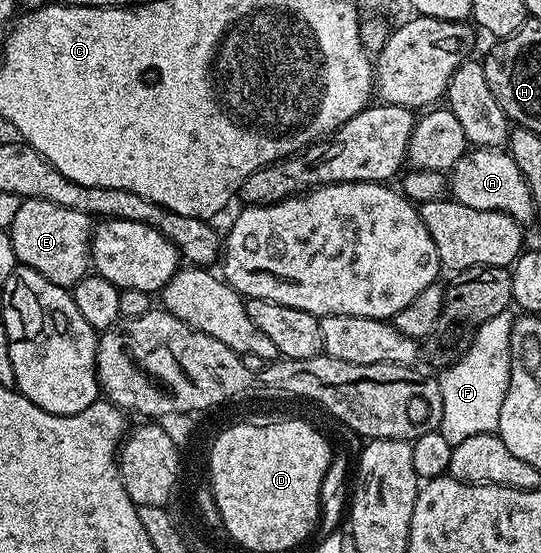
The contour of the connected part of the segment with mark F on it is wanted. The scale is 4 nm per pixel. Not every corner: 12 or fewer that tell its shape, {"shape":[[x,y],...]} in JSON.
{"shape":[[513,314],[482,323],[439,374],[438,432],[496,433]]}

